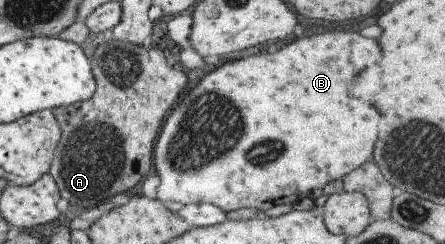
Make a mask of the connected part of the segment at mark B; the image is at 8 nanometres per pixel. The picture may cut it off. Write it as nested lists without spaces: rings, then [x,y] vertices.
[[[329,30],[329,32],[319,32],[319,34],[311,34],[299,40],[293,40],[289,44],[285,44],[281,50],[273,52],[273,54],[263,54],[263,56],[247,56],[238,60],[225,61],[223,66],[211,70],[209,74],[205,74],[191,90],[189,94],[183,94],[179,104],[167,114],[163,128],[158,130],[159,136],[153,148],[153,168],[159,176],[159,186],[156,187],[156,198],[162,203],[179,202],[179,204],[215,204],[219,208],[223,208],[223,212],[229,210],[237,210],[237,208],[257,208],[257,200],[259,202],[291,202],[295,194],[307,196],[311,190],[315,188],[323,188],[327,182],[337,180],[341,176],[345,176],[347,172],[355,170],[357,166],[361,166],[363,162],[371,160],[371,152],[373,152],[373,144],[377,140],[377,126],[379,126],[379,114],[375,112],[375,108],[371,108],[367,102],[355,100],[351,96],[347,96],[345,88],[349,84],[349,80],[353,76],[357,76],[367,64],[375,62],[381,58],[381,50],[375,44],[375,40],[371,38],[363,38],[357,32],[351,30]]]

